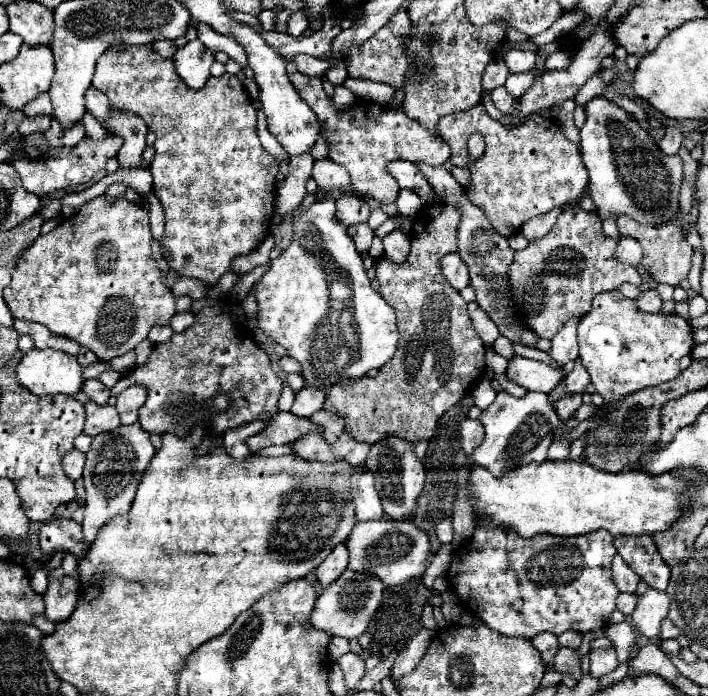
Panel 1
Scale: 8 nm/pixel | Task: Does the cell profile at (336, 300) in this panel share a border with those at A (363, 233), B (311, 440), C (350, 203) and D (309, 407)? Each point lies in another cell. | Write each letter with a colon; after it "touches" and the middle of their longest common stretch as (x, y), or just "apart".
A: touches (353, 242)
B: apart
C: touches (337, 215)
D: touches (318, 385)

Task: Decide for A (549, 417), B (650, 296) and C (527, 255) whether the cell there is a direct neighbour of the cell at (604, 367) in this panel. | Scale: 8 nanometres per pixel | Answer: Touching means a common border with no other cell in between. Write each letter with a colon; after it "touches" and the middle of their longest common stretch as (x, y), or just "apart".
A: apart
B: touches (645, 311)
C: touches (595, 297)

